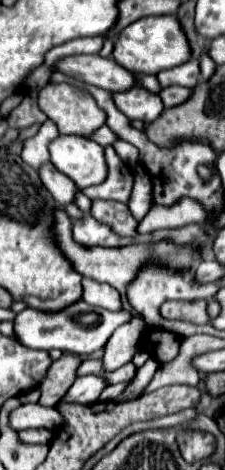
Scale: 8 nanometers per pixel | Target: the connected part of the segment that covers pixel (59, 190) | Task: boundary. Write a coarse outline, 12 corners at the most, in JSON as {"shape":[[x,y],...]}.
{"shape":[[51,162],[39,176],[59,204],[75,200],[79,188]]}

